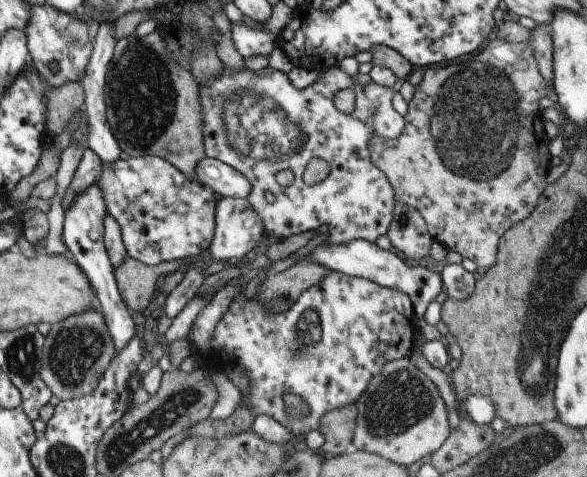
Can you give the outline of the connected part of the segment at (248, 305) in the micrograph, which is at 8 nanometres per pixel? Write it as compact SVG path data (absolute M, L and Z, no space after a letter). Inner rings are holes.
M331 271L331 273L322 280L320 284L309 287L306 291L303 291L300 294L300 297L296 300L296 303L285 312L264 312L262 309L258 309L260 305L257 303L257 295L258 291L260 291L260 287L262 287L262 283L258 286L257 291L254 293L254 297L248 297L248 295L245 294L245 291L242 291L233 297L232 303L228 306L227 312L224 312L220 321L216 324L215 332L211 339L211 346L209 347L210 355L208 355L208 357L210 357L210 363L208 363L208 369L215 373L219 370L223 370L226 366L238 366L241 368L241 371L246 374L249 381L247 393L242 392L241 396L245 398L251 413L254 415L254 419L257 415L270 415L272 419L276 419L278 423L281 423L286 427L286 429L290 429L290 431L294 433L294 438L290 440L290 443L293 443L295 447L304 445L305 436L308 432L314 429L319 429L322 416L325 413L332 410L341 410L353 402L355 403L360 397L360 394L366 389L369 381L379 373L385 363L394 361L395 359L411 357L412 349L415 347L418 317L415 314L410 298L398 290L379 286L378 284L364 278L348 276L347 274ZM285 393L294 393L296 396L300 395L302 399L307 401L308 405L310 405L310 414L306 419L303 421L297 421L286 415L286 411L284 411Z

